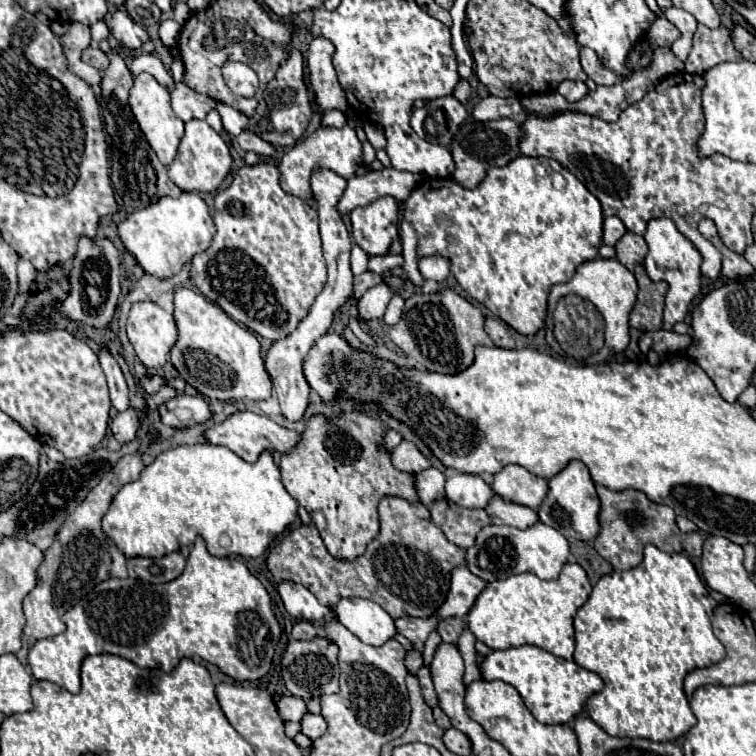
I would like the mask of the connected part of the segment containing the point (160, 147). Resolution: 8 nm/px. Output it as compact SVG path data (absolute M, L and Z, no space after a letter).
M140 73L138 77L134 77L134 87L130 89L130 107L132 113L142 129L142 133L146 135L150 147L156 151L158 159L168 165L172 163L172 159L176 157L176 149L178 143L184 135L184 123L174 115L172 107L170 107L170 93L164 85L160 85L152 75L148 73Z

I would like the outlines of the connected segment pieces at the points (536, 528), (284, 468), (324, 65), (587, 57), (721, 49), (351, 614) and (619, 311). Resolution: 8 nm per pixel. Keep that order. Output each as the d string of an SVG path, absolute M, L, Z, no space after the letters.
M536 523L528 529L514 529L508 525L502 527L488 525L478 533L474 547L466 551L466 565L474 575L480 575L480 579L488 583L518 573L534 573L540 579L552 581L558 579L560 569L568 563L568 557L570 547L566 537L544 523Z
M352 409L348 413L344 411L336 419L324 415L312 415L302 431L302 439L294 445L294 449L284 453L280 459L280 473L286 491L296 499L298 505L302 505L308 511L312 523L320 531L322 541L336 559L352 561L364 555L366 545L380 531L380 519L376 507L384 495L394 495L406 499L408 503L418 503L414 473L398 471L390 461L390 451L380 449L384 445L386 431L388 427L384 427L378 417L358 409Z
M314 37L308 47L308 69L310 69L310 81L316 95L316 103L324 109L348 109L348 101L344 95L344 89L338 83L332 55L334 45L326 37Z
M588 47L580 49L580 65L596 85L612 85L620 81L618 75L612 75L612 71L604 71L604 67L600 67L600 59L596 59L596 55L588 51Z
M698 25L692 43L692 51L686 59L688 73L698 75L728 61L742 61L742 55L734 49L726 27L708 29L706 25Z
M340 599L334 607L336 617L348 631L352 631L362 643L384 645L396 635L394 619L370 599Z
M596 257L592 261L586 261L582 265L576 267L576 273L570 281L566 283L558 283L552 287L548 296L548 309L545 319L546 335L545 339L547 344L559 355L568 356L559 343L554 338L553 334L553 313L556 308L558 299L566 297L566 295L578 295L582 299L588 299L594 303L594 307L602 313L604 317L604 325L606 325L606 331L604 331L604 347L594 355L594 361L604 361L620 351L624 351L628 347L628 341L630 341L630 331L628 331L628 317L630 317L630 311L636 303L636 291L638 291L638 285L636 285L636 279L634 275L618 261L618 259L604 259L604 257Z

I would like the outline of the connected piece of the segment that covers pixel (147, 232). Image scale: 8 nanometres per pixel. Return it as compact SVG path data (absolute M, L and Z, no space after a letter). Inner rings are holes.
M184 191L178 199L162 197L158 203L130 213L120 225L118 235L124 247L136 257L142 269L154 277L176 275L194 255L206 251L216 233L206 201L198 193Z

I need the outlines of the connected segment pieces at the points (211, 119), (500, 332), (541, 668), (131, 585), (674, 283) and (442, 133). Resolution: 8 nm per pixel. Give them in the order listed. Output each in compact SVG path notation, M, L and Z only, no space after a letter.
M212 109L208 115L206 115L206 123L216 131L216 133L220 133L222 135L222 139L230 145L230 135L224 131L224 127L222 127L221 118L218 117L218 111L216 109Z
M488 317L488 319L486 319L486 333L490 335L490 339L494 341L496 347L502 347L502 349L515 349L516 342L508 326L500 319Z
M534 645L492 651L482 661L482 677L488 681L500 679L504 683L510 683L522 695L530 713L546 725L570 723L584 709L586 699L604 687L604 681L596 673L586 671L574 661L560 659Z
M196 537L184 573L172 583L152 585L142 583L140 579L110 577L98 583L78 605L66 611L62 621L66 623L66 631L50 639L36 641L28 651L28 663L32 667L32 675L38 681L56 683L70 693L80 691L80 677L76 675L80 673L82 659L90 655L90 633L94 635L96 653L114 653L136 663L138 667L154 667L156 663L156 667L162 671L172 671L182 657L198 655L204 661L220 667L220 671L236 681L258 681L268 673L282 633L264 585L240 561L232 557L210 555L202 537Z
M668 217L650 219L644 239L648 243L648 257L644 259L646 273L652 281L666 281L670 285L666 293L666 307L664 307L664 329L672 329L674 323L684 321L692 299L700 293L700 263L702 255L694 247L690 239L686 239Z
M446 95L426 101L422 109L412 111L410 125L424 141L448 147L466 117L466 107L454 95Z

